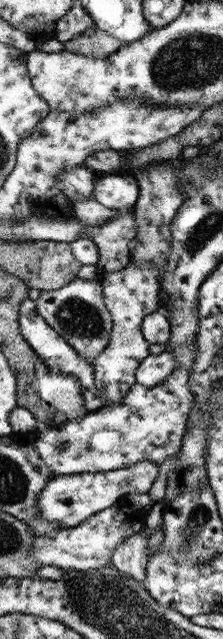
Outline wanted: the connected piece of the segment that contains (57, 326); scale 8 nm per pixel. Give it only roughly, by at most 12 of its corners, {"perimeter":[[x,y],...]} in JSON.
{"perimeter":[[103,286],[41,291],[36,310],[87,362],[109,345]]}

